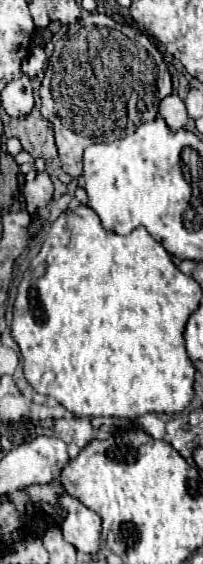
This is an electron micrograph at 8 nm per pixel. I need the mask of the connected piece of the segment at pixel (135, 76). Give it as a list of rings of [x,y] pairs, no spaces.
[[[75,26],[67,30],[55,44],[55,50],[47,62],[45,78],[39,88],[41,96],[41,114],[55,128],[55,144],[59,148],[59,158],[63,170],[79,178],[83,174],[83,150],[97,142],[113,142],[125,134],[127,128],[127,104],[135,96],[133,122],[149,122],[157,116],[159,102],[171,94],[171,76],[163,54],[153,46],[145,32],[133,26]]]

